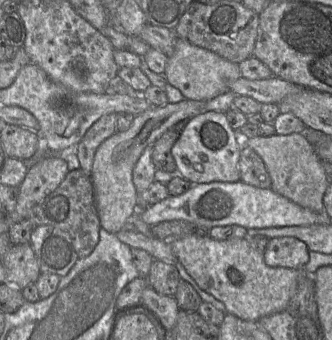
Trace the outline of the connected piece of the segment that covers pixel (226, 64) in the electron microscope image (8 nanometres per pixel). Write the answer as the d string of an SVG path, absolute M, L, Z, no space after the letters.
M177 38L174 51L169 56L164 76L169 84L180 90L185 99L209 101L230 91L230 85L242 77L239 64L231 62L218 54L192 45Z

